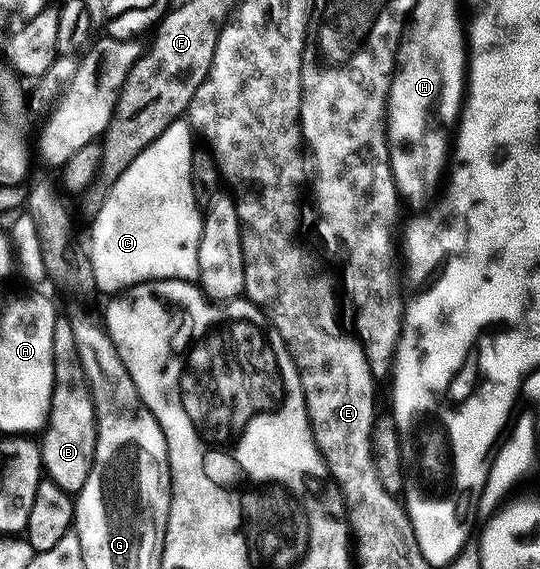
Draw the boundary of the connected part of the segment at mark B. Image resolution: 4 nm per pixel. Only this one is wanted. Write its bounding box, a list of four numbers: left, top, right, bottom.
[40,318,98,494]

